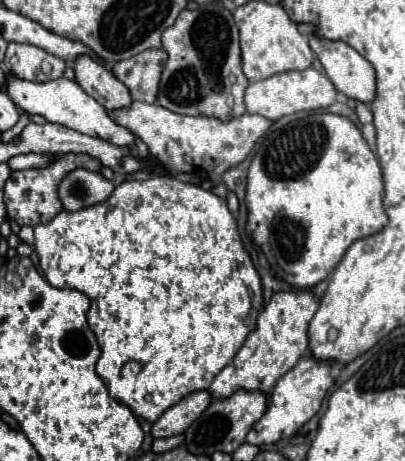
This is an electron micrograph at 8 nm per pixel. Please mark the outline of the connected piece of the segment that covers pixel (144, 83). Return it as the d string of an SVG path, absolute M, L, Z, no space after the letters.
M147 49L131 59L115 63L113 75L127 85L135 101L155 103L165 61L167 53L163 49Z

